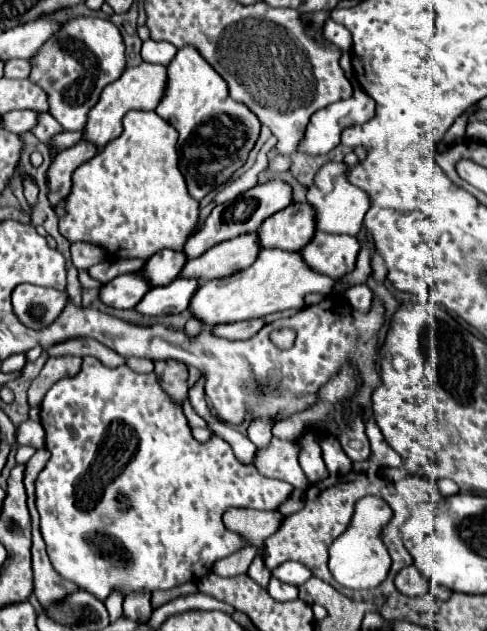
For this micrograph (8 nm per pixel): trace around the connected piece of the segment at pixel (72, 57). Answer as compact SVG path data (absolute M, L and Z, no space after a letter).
M75 17L61 23L59 31L53 33L51 39L45 41L45 45L41 45L39 53L31 59L29 79L47 93L49 113L59 121L59 125L65 131L79 131L87 121L89 109L99 101L103 87L119 79L123 71L125 71L125 43L119 29L111 21L101 17Z

